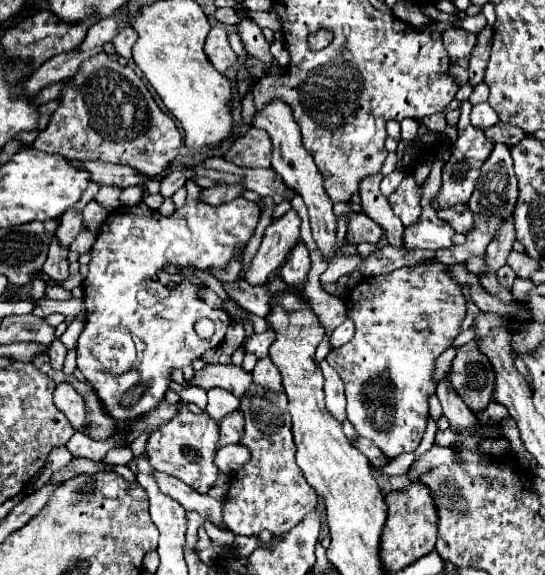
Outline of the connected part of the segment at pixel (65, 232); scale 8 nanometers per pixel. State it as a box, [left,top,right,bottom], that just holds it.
[57,210,85,248]

